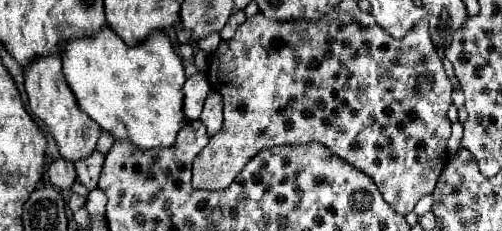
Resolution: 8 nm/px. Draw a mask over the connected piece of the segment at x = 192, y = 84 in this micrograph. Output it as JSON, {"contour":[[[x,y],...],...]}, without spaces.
{"contour":[[[196,73],[186,79],[184,87],[184,113],[190,121],[198,119],[202,113],[202,105],[210,93],[210,83],[204,73]]]}

